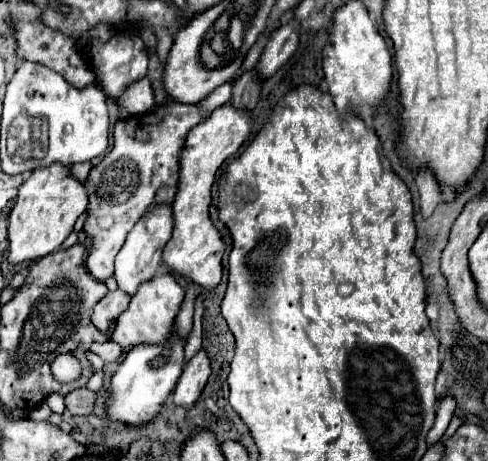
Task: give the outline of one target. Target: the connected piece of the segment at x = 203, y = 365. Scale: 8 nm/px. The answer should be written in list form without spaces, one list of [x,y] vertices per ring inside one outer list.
[[[199,350],[193,356],[193,360],[185,364],[183,374],[181,374],[181,378],[175,386],[175,392],[173,392],[173,402],[183,408],[195,406],[195,402],[199,400],[199,396],[207,384],[209,374],[211,374],[209,358],[203,350]]]

